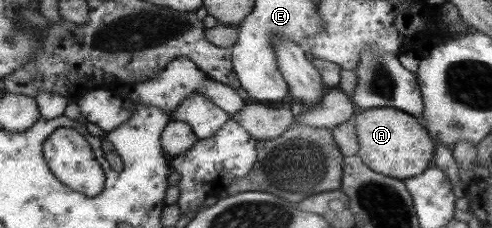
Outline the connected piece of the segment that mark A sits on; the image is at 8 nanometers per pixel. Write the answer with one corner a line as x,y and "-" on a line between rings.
371,108
360,110
353,121
360,147
358,156
369,168
403,181
419,176
429,168
429,162
436,154
435,144
417,117
396,108

